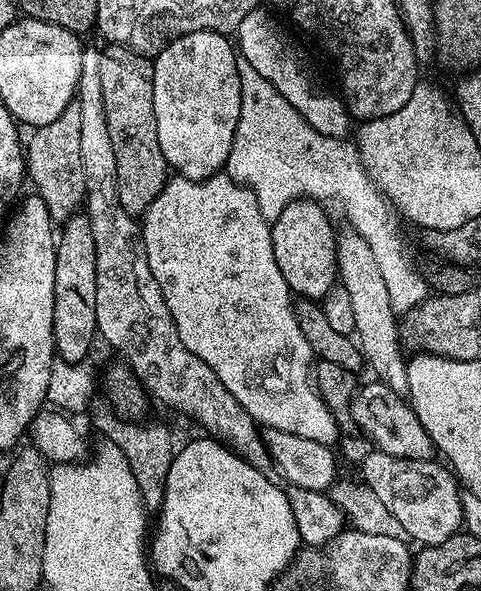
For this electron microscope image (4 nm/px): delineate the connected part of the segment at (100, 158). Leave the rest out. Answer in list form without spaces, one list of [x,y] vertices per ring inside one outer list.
[[[91,45],[84,48],[84,60],[82,61],[82,77],[78,81],[78,89],[76,90],[75,102],[79,103],[82,109],[82,134],[81,134],[81,152],[82,152],[82,169],[86,172],[86,214],[90,217],[90,225],[94,228],[94,253],[98,257],[98,277],[96,284],[98,285],[98,301],[94,305],[94,313],[96,314],[96,330],[101,340],[105,339],[118,354],[121,355],[123,362],[132,368],[132,372],[136,375],[136,379],[144,386],[145,392],[149,396],[152,395],[160,403],[165,403],[168,407],[173,407],[176,411],[181,411],[184,415],[189,415],[192,419],[197,419],[202,426],[205,427],[209,436],[215,437],[219,442],[232,448],[236,454],[242,456],[247,463],[254,465],[254,469],[258,469],[264,475],[271,476],[274,468],[272,458],[268,452],[268,447],[264,444],[264,437],[261,428],[256,420],[250,417],[250,413],[246,413],[246,409],[242,409],[242,405],[234,397],[234,393],[230,393],[230,389],[226,389],[226,385],[222,385],[222,381],[218,381],[218,373],[214,373],[214,369],[210,369],[210,365],[206,365],[206,361],[202,361],[202,357],[194,357],[194,353],[190,353],[190,349],[186,349],[186,345],[182,345],[182,337],[178,337],[178,325],[174,325],[174,317],[170,317],[170,309],[166,305],[166,297],[162,297],[162,289],[158,289],[158,281],[154,281],[154,273],[150,273],[150,261],[146,261],[146,245],[144,244],[144,232],[141,224],[130,213],[126,213],[126,209],[122,209],[122,201],[118,201],[118,157],[114,157],[114,141],[110,141],[110,129],[106,125],[106,109],[102,101],[102,73],[100,72],[100,51],[92,48]]]

